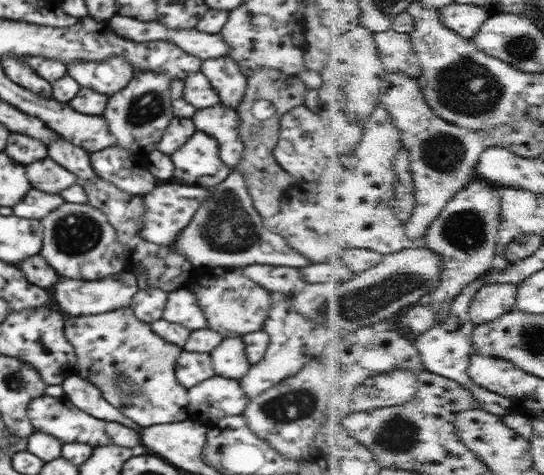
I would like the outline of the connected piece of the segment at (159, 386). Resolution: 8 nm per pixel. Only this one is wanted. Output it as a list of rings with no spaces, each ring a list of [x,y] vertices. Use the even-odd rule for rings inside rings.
[[[130,306],[117,309],[114,313],[100,313],[96,317],[70,317],[66,321],[64,333],[76,352],[76,375],[96,384],[104,399],[112,406],[116,405],[119,411],[124,411],[124,416],[133,419],[136,427],[174,423],[174,421],[184,421],[188,417],[186,415],[189,407],[188,390],[180,385],[175,376],[176,361],[183,351],[182,347],[154,333],[151,324],[140,321]],[[118,373],[124,373],[124,377],[134,385],[132,394],[122,392],[118,388],[118,376],[116,376]]]

